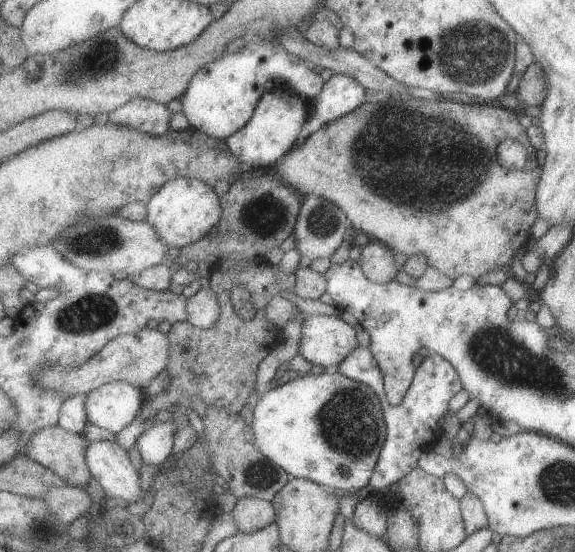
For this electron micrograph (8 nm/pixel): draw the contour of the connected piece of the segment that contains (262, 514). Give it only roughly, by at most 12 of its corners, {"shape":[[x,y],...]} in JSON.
{"shape":[[241,498],[233,513],[243,533],[277,521],[274,503]]}

